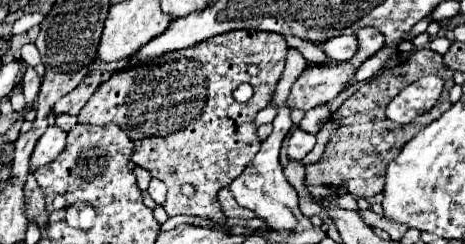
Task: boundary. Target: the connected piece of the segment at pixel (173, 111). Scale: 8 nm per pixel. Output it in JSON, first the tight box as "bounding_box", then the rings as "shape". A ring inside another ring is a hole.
{"bounding_box":[79,29,285,223],"shape":[[[241,29],[237,33],[211,37],[209,41],[197,43],[189,49],[167,53],[157,61],[149,61],[147,65],[121,69],[113,73],[109,81],[99,85],[99,89],[91,95],[87,107],[83,107],[79,113],[79,123],[111,121],[125,129],[127,137],[135,143],[135,153],[131,155],[131,161],[137,161],[139,167],[147,169],[153,177],[161,179],[167,185],[169,191],[163,209],[169,217],[197,215],[223,223],[225,215],[217,203],[217,191],[239,177],[259,149],[261,141],[255,135],[257,127],[253,125],[253,117],[269,103],[269,89],[273,89],[273,81],[277,81],[277,73],[281,73],[281,65],[285,65],[285,49],[285,37],[281,37],[279,33]],[[251,63],[257,63],[261,69],[257,77],[247,75],[247,65]],[[141,69],[149,69],[149,75],[141,73]],[[241,83],[251,83],[255,89],[253,97],[247,103],[237,103],[231,95],[233,89],[237,89],[237,85]],[[183,183],[191,183],[195,187],[195,193],[191,197],[181,195]]]}

